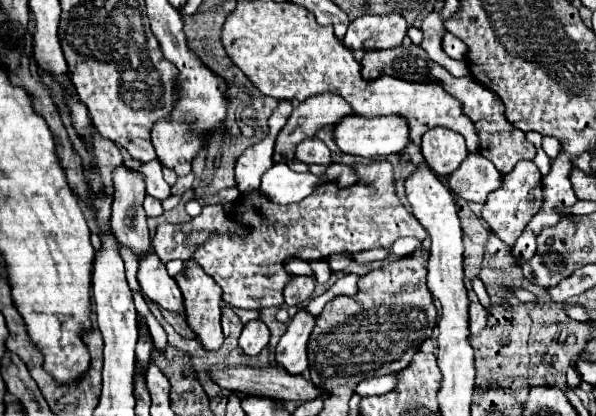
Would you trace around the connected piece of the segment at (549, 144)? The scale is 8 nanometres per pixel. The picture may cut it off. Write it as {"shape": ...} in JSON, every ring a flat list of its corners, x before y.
{"shape":[[549,136,543,138,541,148,545,150,545,154,547,154,551,160,555,160,555,158,559,156,559,152,561,152,561,144,557,142,557,138,549,138]]}

